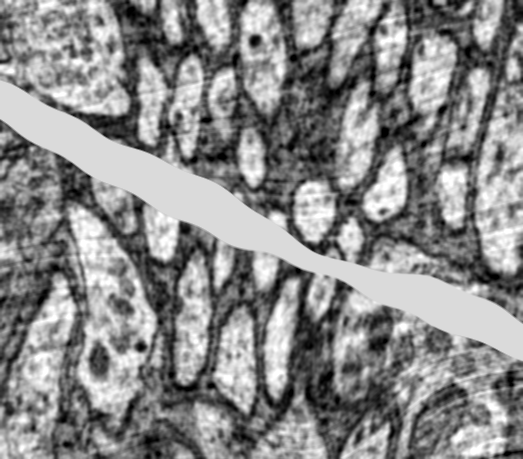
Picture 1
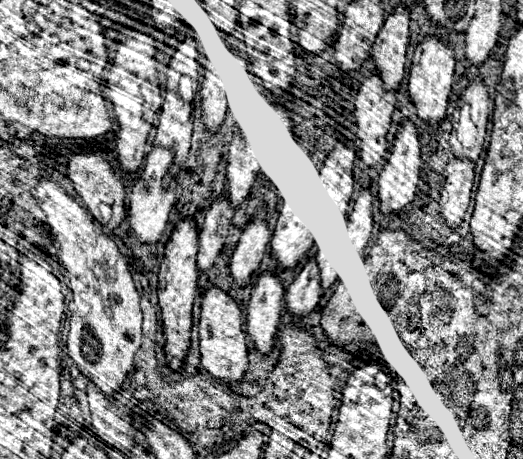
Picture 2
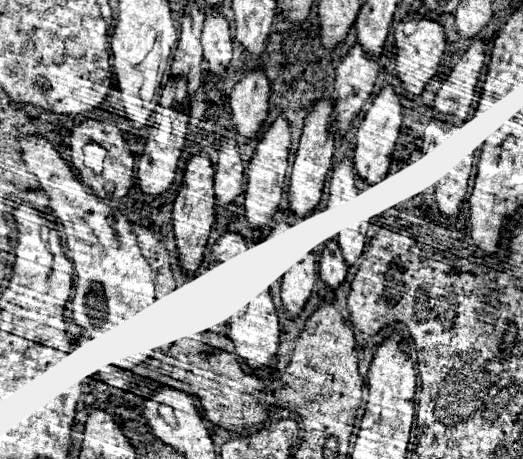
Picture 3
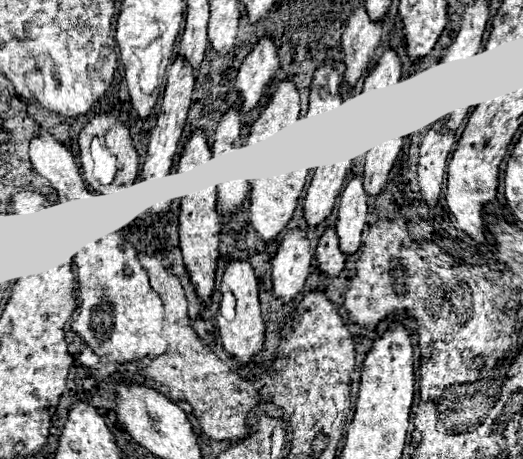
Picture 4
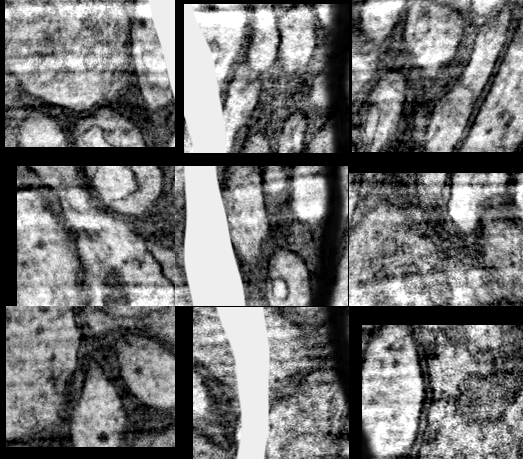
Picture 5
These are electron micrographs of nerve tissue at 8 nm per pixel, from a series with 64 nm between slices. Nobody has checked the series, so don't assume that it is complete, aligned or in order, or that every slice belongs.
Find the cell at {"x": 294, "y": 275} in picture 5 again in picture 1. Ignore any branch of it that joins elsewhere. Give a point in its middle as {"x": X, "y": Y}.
{"x": 235, "y": 380}

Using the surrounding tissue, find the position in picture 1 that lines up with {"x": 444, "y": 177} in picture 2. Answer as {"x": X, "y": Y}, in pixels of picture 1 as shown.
{"x": 438, "y": 166}

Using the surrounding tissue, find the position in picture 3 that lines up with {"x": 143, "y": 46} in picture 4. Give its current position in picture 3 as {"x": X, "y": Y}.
{"x": 136, "y": 54}

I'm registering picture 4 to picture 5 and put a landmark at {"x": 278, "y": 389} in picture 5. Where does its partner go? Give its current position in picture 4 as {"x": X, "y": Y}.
{"x": 225, "y": 429}

